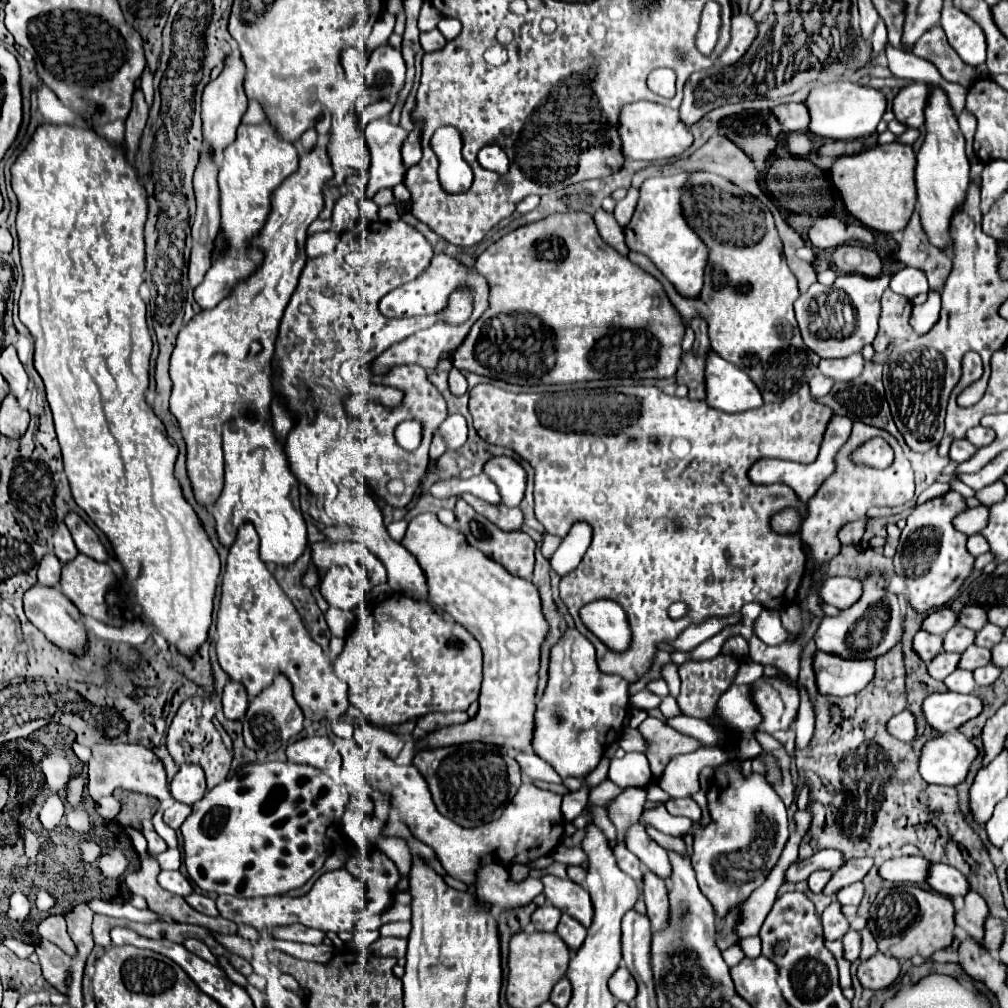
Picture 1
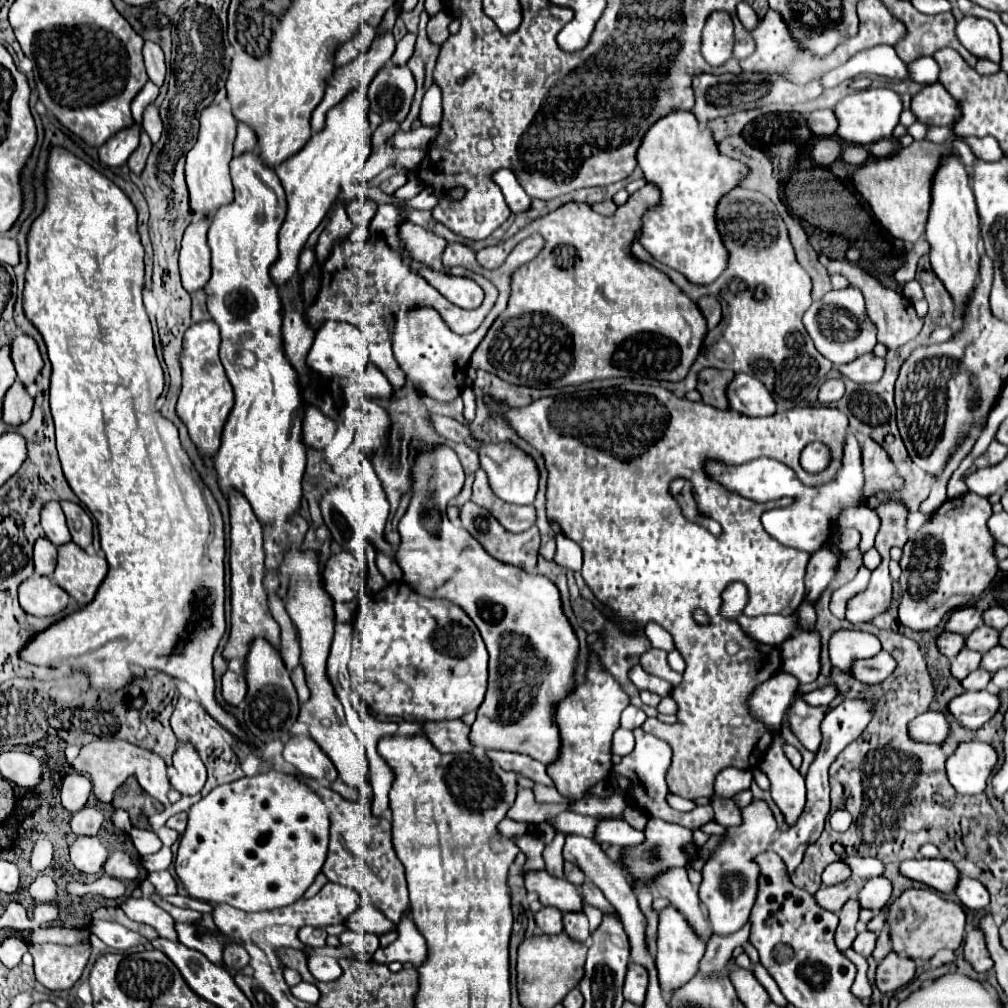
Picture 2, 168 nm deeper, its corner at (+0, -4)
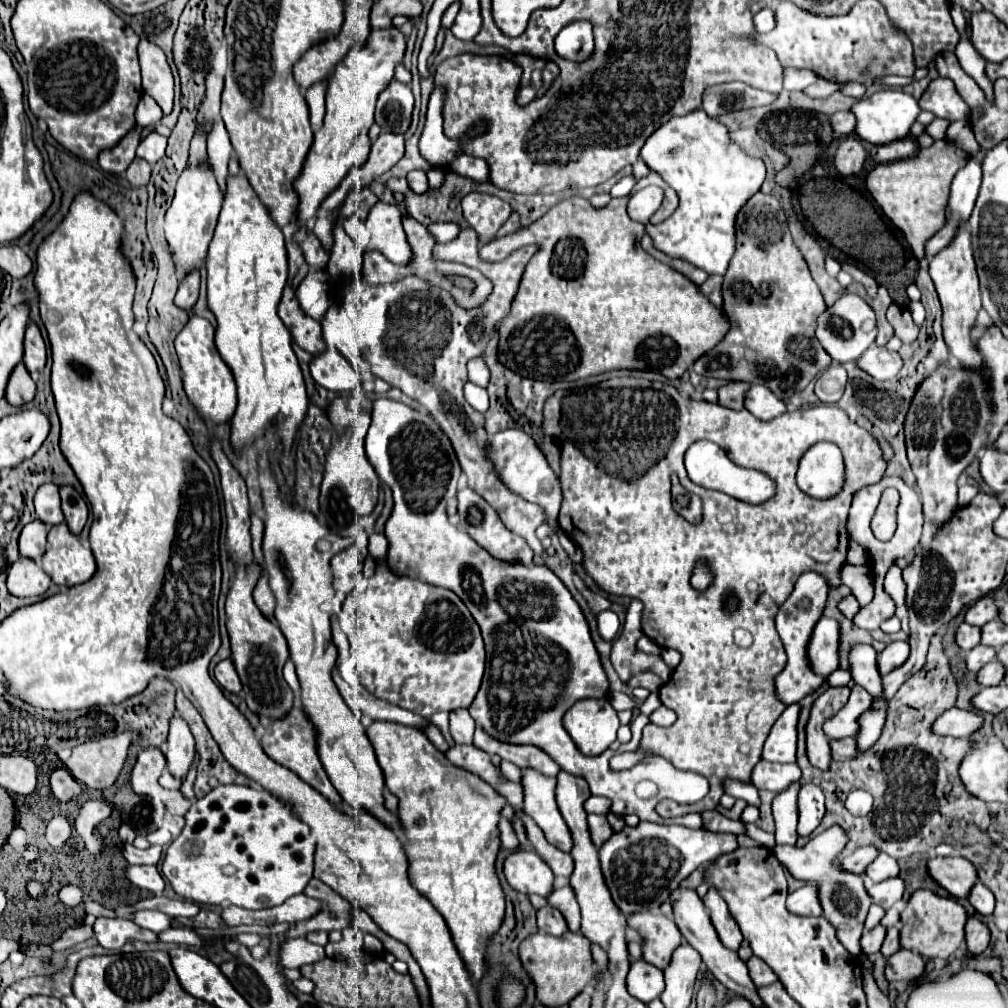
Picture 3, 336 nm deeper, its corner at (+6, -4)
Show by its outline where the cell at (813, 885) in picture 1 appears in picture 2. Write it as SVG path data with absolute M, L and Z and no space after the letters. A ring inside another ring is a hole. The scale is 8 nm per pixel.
M841 860L829 864L829 866L825 868L825 872L823 872L823 884L825 884L825 886L839 884L839 882L843 882L843 880L847 880L847 878L851 878L851 868L849 868L849 864L845 864L845 862L841 862Z

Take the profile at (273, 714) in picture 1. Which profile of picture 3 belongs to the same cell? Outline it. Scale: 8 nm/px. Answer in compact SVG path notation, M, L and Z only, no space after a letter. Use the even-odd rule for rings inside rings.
M251 564L249 568L235 568L235 582L227 596L227 632L231 638L231 658L237 668L237 674L243 684L243 698L247 702L247 708L257 716L265 720L281 720L289 714L293 708L293 692L283 680L283 664L289 658L285 636L281 634L279 626L267 620L259 608L253 602L253 588L257 584L257 578L261 574L259 564Z

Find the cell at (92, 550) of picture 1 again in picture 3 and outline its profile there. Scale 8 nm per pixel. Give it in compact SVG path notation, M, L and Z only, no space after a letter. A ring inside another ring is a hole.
M63 486L61 488L61 508L63 508L65 522L67 522L69 530L75 536L79 536L81 530L85 528L85 524L87 524L87 514L89 514L83 496L75 488Z

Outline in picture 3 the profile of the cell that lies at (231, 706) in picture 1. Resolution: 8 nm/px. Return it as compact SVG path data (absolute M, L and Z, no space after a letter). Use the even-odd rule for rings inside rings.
M227 658L215 666L215 680L231 694L237 694L241 690L241 682L237 678L237 672L235 672L231 658Z

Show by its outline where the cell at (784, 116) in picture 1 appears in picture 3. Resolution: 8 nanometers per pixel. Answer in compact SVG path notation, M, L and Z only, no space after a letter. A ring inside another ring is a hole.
M835 112L829 116L831 128L835 132L835 136L849 136L853 134L853 126L855 126L855 118L849 112Z

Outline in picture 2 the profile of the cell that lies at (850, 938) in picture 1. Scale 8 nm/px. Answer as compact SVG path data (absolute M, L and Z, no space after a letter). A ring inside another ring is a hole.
M863 930L853 942L853 950L859 952L861 956L869 958L873 954L873 950L875 950L875 942L877 942L877 936L873 932L869 932L869 930Z

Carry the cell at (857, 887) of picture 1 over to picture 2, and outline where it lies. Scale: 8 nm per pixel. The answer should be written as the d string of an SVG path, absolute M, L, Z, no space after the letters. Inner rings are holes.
M871 878L867 880L865 888L859 892L859 902L863 908L871 908L875 912L883 910L891 898L893 886L889 878Z

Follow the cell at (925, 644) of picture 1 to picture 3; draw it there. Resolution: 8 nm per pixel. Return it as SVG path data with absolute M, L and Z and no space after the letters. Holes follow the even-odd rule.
M961 624L961 626L957 628L957 632L955 632L955 644L957 644L961 650L969 652L973 646L979 644L979 636L981 636L981 628L969 626L969 624Z

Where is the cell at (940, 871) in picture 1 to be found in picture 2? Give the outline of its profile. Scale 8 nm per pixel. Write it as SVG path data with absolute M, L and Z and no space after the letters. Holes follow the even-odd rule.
M961 876L955 894L961 900L961 904L971 910L983 910L989 906L989 892L979 880Z

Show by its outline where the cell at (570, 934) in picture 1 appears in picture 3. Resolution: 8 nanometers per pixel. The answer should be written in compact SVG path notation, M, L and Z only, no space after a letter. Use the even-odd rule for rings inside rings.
M571 886L555 888L555 892L547 898L547 902L551 906L555 906L565 916L565 922L567 922L567 926L569 926L571 932L579 932L579 928L581 928L581 914L579 914L577 900L573 898Z

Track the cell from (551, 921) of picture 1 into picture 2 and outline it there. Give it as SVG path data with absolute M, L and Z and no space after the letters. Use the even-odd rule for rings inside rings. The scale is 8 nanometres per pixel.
M541 908L535 914L535 922L537 926L545 932L545 934L559 934L563 932L563 920L561 920L561 912L555 908Z

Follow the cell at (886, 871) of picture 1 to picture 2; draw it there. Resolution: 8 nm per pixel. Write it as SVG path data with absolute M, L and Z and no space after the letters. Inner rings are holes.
M945 858L905 860L901 864L901 874L911 880L923 882L943 894L953 894L957 882L959 882L959 876L961 876L957 866Z

